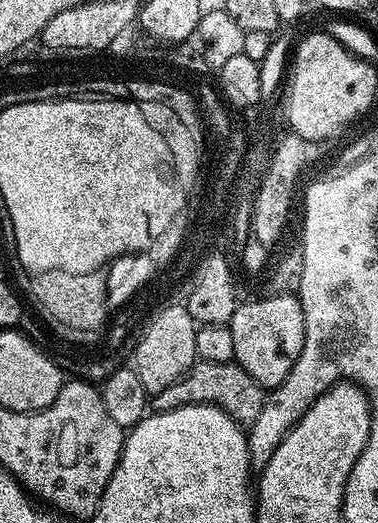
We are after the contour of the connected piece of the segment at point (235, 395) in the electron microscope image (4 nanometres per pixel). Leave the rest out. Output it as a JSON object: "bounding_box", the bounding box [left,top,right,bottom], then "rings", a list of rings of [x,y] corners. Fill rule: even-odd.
{"bounding_box":[151,360,266,426],"rings":[[[198,360],[189,373],[175,386],[167,386],[159,395],[152,397],[151,404],[156,411],[166,412],[172,408],[181,408],[185,404],[216,404],[229,413],[238,424],[248,426],[255,418],[259,418],[259,410],[263,406],[266,393],[237,365],[236,362],[207,362]]]}

